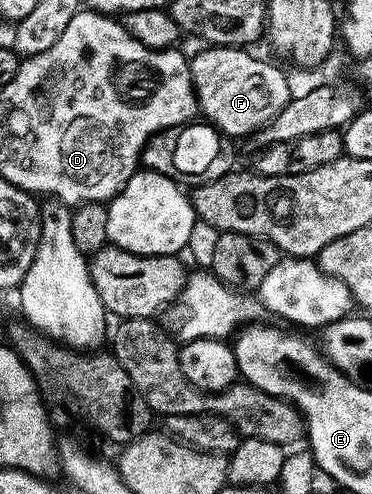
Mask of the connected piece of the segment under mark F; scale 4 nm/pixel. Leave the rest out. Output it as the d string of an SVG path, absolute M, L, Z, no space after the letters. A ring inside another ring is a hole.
M208 45L196 56L191 56L192 86L196 89L199 110L203 118L211 123L218 131L224 132L229 137L248 135L260 130L261 127L271 123L272 118L287 105L290 92L288 92L288 79L272 63L264 59L255 59L251 50L239 47L217 47Z

